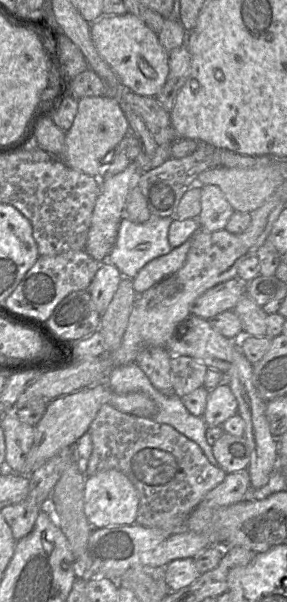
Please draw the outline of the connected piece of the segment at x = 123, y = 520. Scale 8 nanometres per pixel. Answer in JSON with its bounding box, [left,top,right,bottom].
[84,469,139,529]

